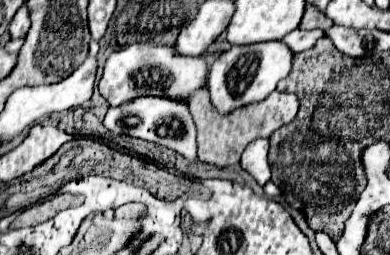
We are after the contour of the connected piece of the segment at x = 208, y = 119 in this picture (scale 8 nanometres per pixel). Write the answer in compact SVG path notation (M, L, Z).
M208 89L198 91L188 103L190 113L194 115L196 131L198 131L198 135L196 135L196 139L198 139L198 161L208 163L208 165L216 165L216 167L236 165L248 143L252 143L254 139L260 139L260 137L268 139L272 135L272 131L290 123L294 119L294 115L298 113L298 105L300 103L298 103L298 97L294 93L274 91L274 95L270 95L268 99L260 101L260 103L246 105L242 109L236 109L230 115L218 115L218 111L210 105Z

